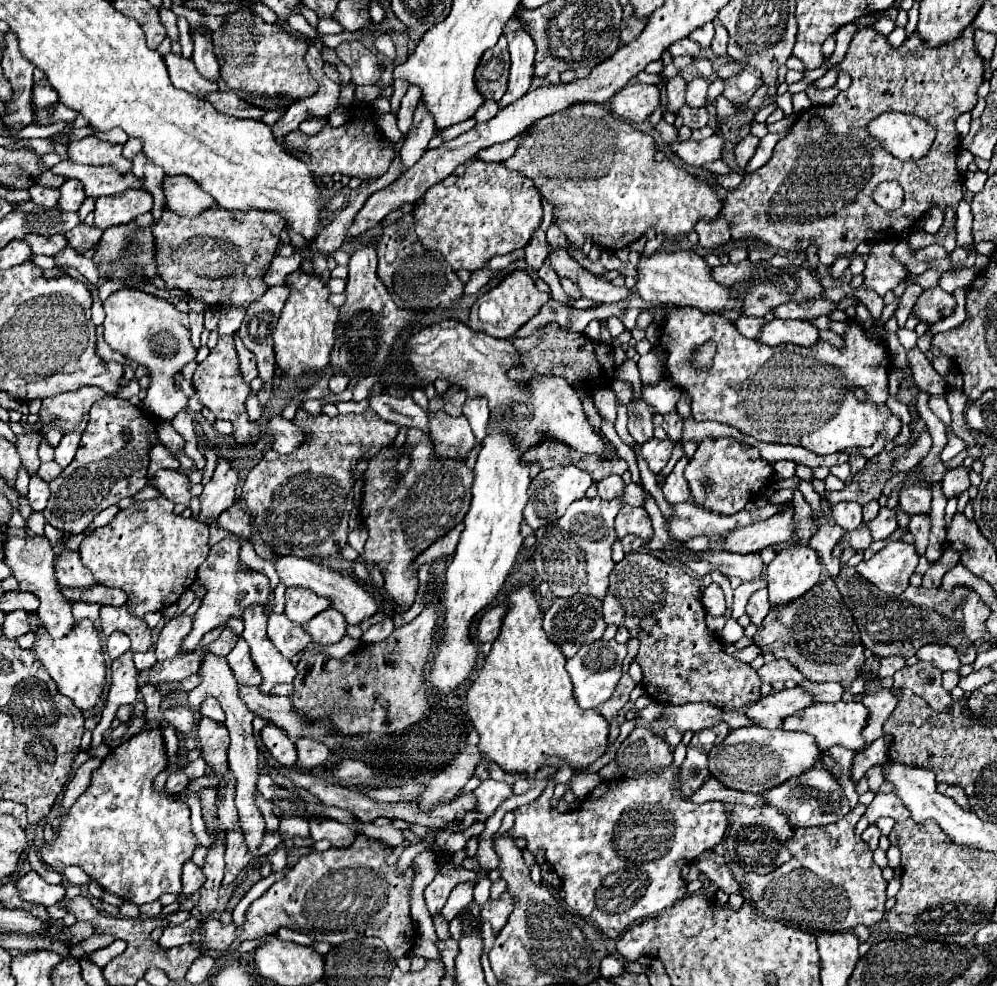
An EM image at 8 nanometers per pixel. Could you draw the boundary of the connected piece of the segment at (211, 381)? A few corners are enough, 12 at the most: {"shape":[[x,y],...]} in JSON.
{"shape":[[220,336],[198,364],[192,386],[202,406],[232,422],[230,444],[264,436],[244,408],[232,336]]}

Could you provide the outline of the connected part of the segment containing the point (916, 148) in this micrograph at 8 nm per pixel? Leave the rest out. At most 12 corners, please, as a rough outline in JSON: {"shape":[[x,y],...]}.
{"shape":[[884,112],[866,132],[894,158],[920,160],[934,128],[912,114]]}

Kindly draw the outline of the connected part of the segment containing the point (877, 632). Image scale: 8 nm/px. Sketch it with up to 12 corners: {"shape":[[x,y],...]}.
{"shape":[[840,557],[836,586],[876,656],[924,644],[958,648],[962,616],[948,592],[908,586],[890,596]]}

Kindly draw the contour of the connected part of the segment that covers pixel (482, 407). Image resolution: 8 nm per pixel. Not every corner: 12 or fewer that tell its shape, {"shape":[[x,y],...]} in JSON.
{"shape":[[466,400],[468,418],[478,442],[486,436],[490,418],[488,400]]}

